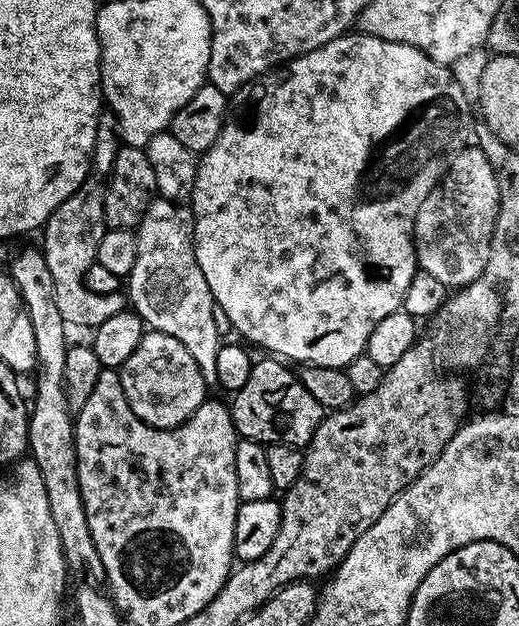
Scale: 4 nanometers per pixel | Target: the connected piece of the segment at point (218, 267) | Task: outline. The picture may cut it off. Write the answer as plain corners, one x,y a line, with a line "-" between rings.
346,32
323,44
323,48
301,54
248,82
232,95
225,125
215,144
200,155
197,163
191,195
193,247
203,280
207,280
207,288
211,288
213,293
216,309
223,318
225,313
226,320
246,338
246,343
254,342
270,355
290,363
343,368
355,360
355,356
365,353
371,328
379,324
383,316
391,316
391,312
402,309
401,301
407,292
407,284
411,284
411,276
415,276
419,269
417,249
413,247
413,225
419,208
429,193
437,189
437,183
453,163
453,157
470,145
475,134
474,107
473,110
469,107
469,98
453,72
414,46
379,40
360,32

